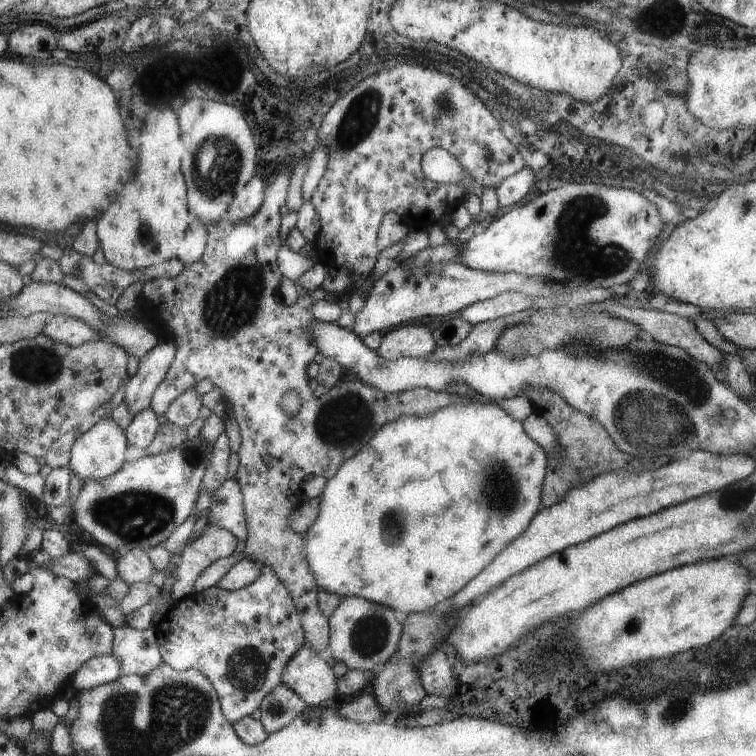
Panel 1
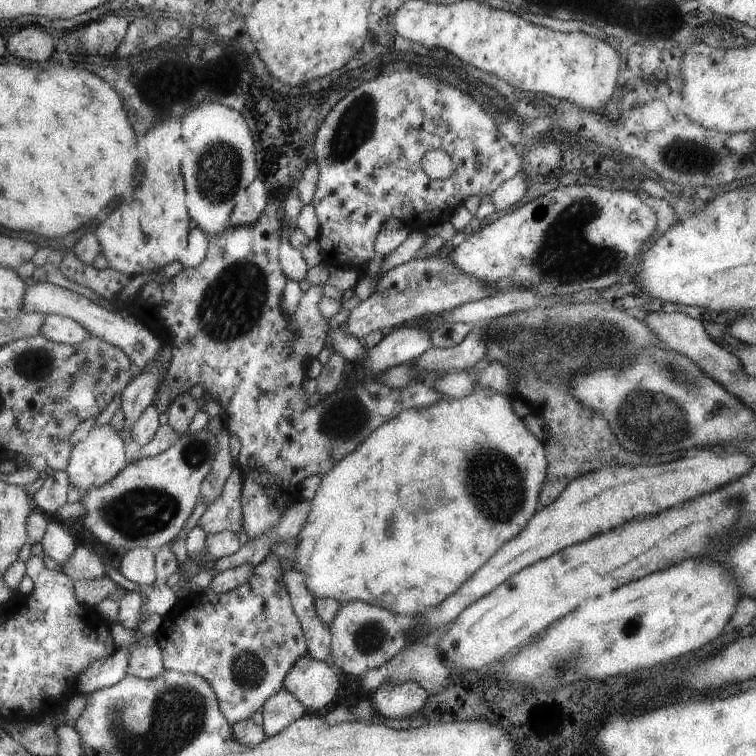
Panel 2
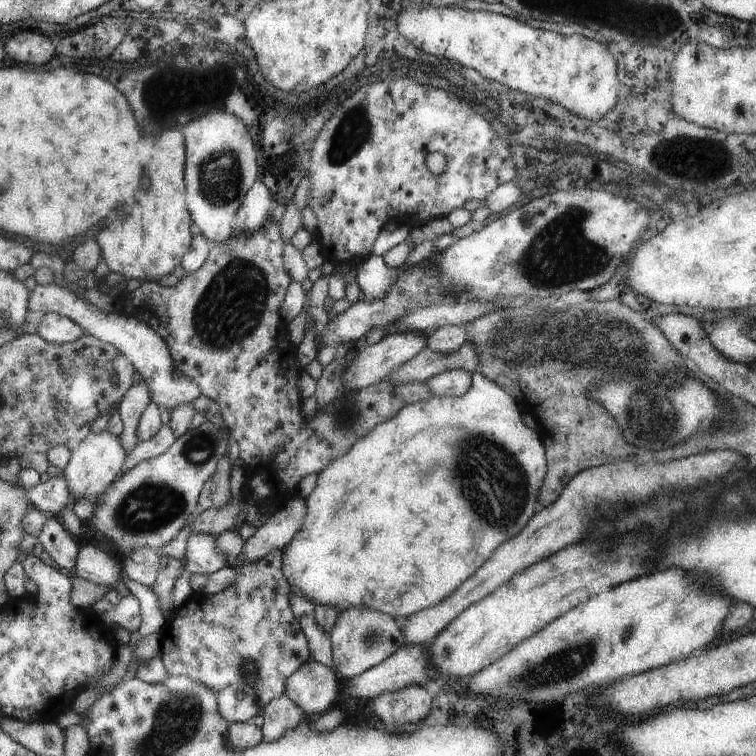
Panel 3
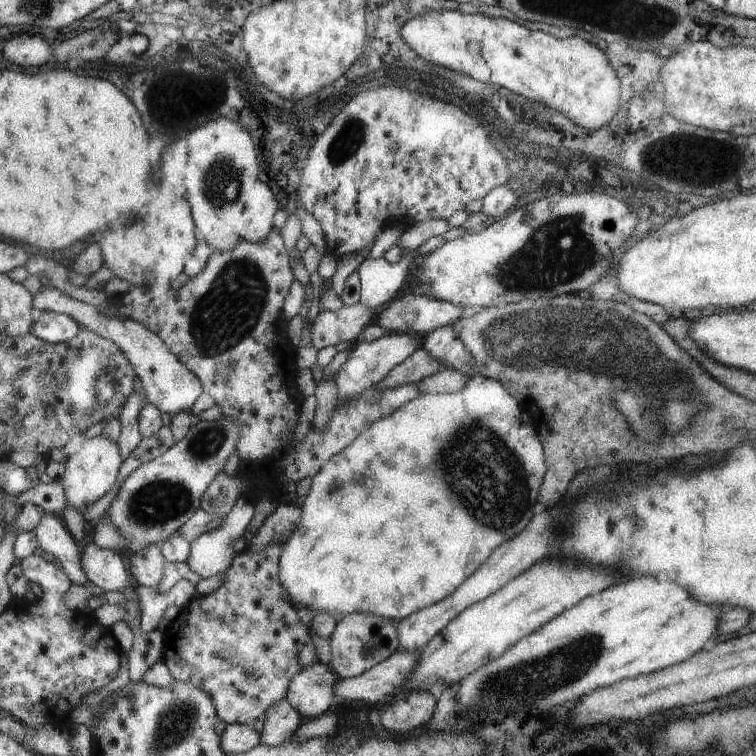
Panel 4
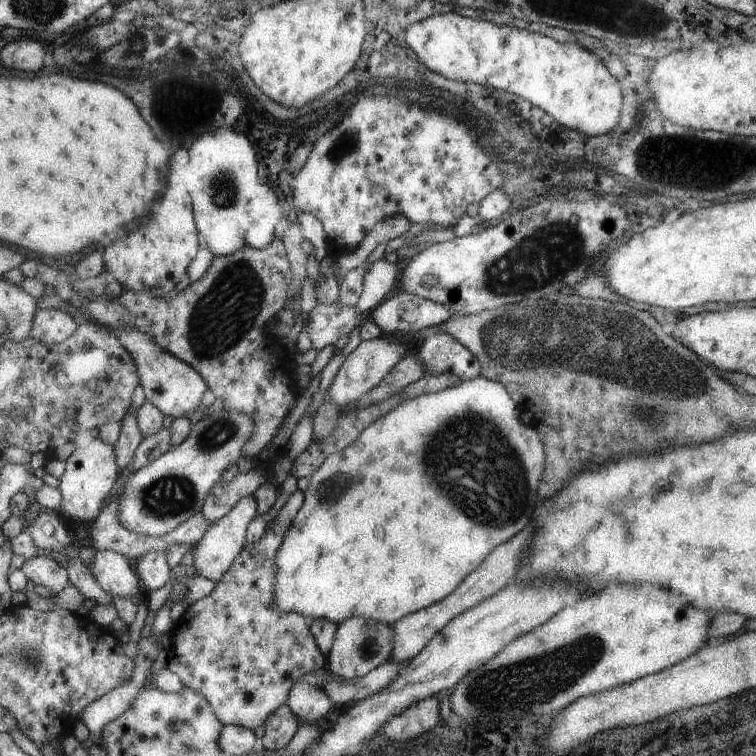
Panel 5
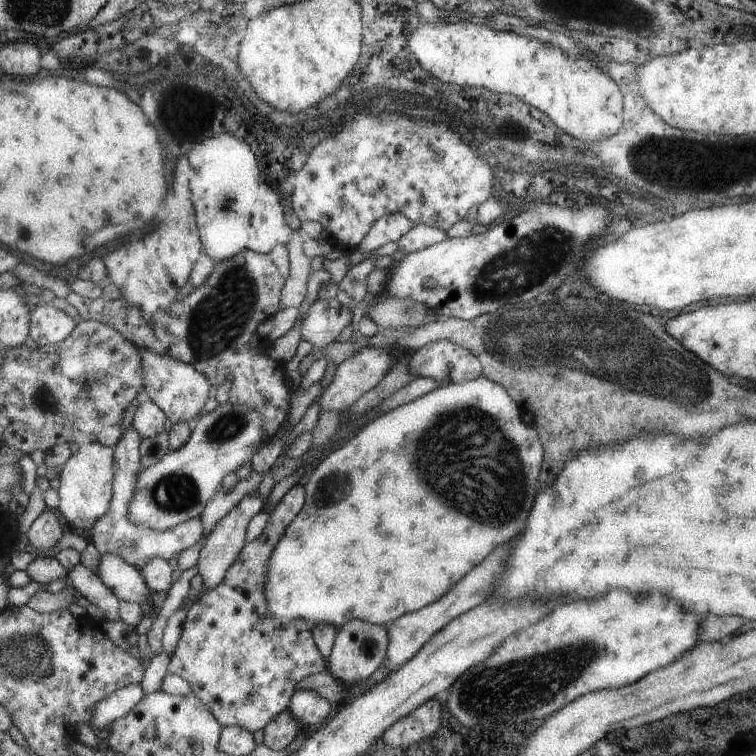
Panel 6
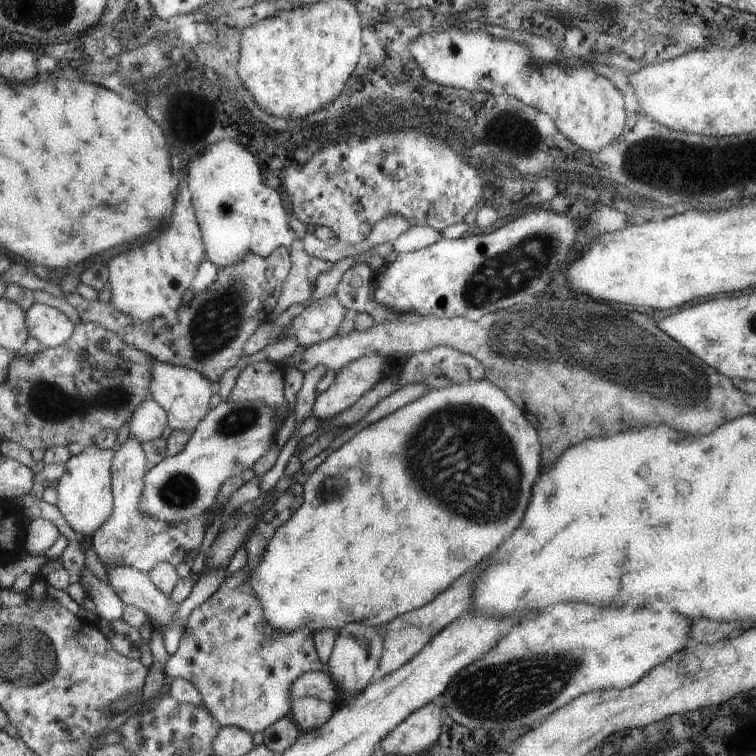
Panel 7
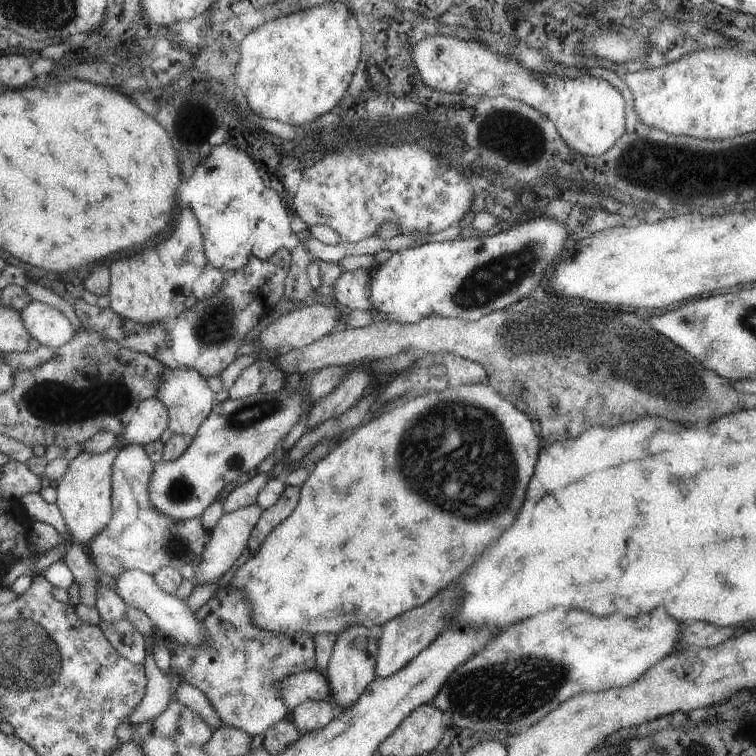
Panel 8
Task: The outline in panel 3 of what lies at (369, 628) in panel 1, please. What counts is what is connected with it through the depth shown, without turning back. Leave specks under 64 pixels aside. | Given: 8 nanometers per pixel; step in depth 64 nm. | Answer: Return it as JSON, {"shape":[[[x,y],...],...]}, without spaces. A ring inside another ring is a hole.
{"shape":[[[362,605],[340,612],[330,633],[331,651],[334,653],[332,667],[341,679],[347,680],[354,679],[382,663],[405,644],[405,636],[402,636],[402,630],[398,628],[391,614]]]}

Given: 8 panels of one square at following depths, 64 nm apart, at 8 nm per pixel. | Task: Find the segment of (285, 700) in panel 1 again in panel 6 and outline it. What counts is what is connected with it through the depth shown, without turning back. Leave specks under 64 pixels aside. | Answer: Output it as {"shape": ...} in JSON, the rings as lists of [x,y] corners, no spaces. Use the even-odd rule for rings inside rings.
{"shape":[[[282,711],[264,727],[263,744],[272,750],[286,748],[301,731],[299,720],[289,711]]]}

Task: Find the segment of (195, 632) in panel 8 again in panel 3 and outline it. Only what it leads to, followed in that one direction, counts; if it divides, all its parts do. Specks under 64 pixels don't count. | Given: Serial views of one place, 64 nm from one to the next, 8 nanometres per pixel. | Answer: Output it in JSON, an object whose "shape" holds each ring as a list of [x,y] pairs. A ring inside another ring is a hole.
{"shape":[[[92,544],[79,547],[76,555],[75,576],[90,582],[110,587],[121,580],[121,568],[106,552]]]}

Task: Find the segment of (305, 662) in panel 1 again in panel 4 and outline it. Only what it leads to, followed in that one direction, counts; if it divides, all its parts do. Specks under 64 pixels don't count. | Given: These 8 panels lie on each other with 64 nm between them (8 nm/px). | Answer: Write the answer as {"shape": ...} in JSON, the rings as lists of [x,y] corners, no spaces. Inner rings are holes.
{"shape":[[[316,661],[292,678],[286,698],[304,720],[309,720],[328,713],[335,706],[333,688],[338,681],[327,664]]]}

